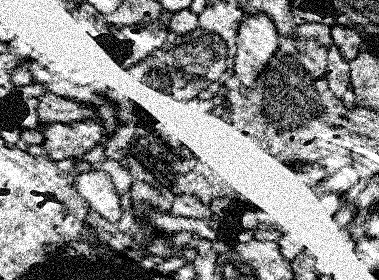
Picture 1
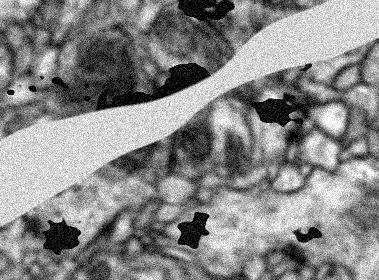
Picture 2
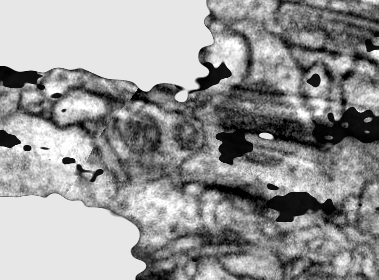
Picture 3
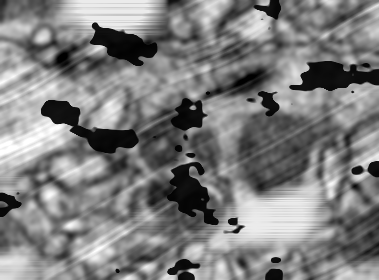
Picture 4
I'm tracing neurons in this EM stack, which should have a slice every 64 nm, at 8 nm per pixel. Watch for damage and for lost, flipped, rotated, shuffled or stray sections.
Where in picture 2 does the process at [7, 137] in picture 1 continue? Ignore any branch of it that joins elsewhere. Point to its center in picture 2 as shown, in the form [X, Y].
[358, 121]

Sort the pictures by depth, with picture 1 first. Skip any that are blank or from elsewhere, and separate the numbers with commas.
1, 4, 3, 2

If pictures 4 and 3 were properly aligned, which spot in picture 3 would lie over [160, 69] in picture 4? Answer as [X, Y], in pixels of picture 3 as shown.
[160, 224]

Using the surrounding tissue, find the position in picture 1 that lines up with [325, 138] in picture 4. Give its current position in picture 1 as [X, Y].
[334, 101]

